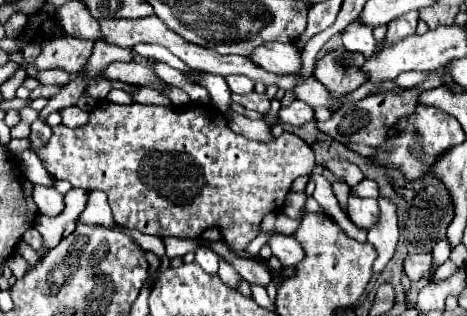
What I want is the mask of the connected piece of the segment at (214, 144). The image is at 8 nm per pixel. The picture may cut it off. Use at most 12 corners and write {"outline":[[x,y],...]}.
{"outline":[[212,106],[90,110],[48,174],[118,226],[246,248],[314,150]]}

